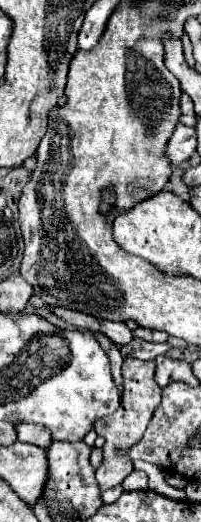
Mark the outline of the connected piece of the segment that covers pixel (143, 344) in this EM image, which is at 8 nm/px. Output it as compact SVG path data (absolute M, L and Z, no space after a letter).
M132 339L128 345L124 345L122 349L122 357L136 357L136 359L144 359L144 361L150 361L150 359L156 359L158 355L166 355L170 351L170 345L168 343L148 343L148 341L142 341L142 339Z

